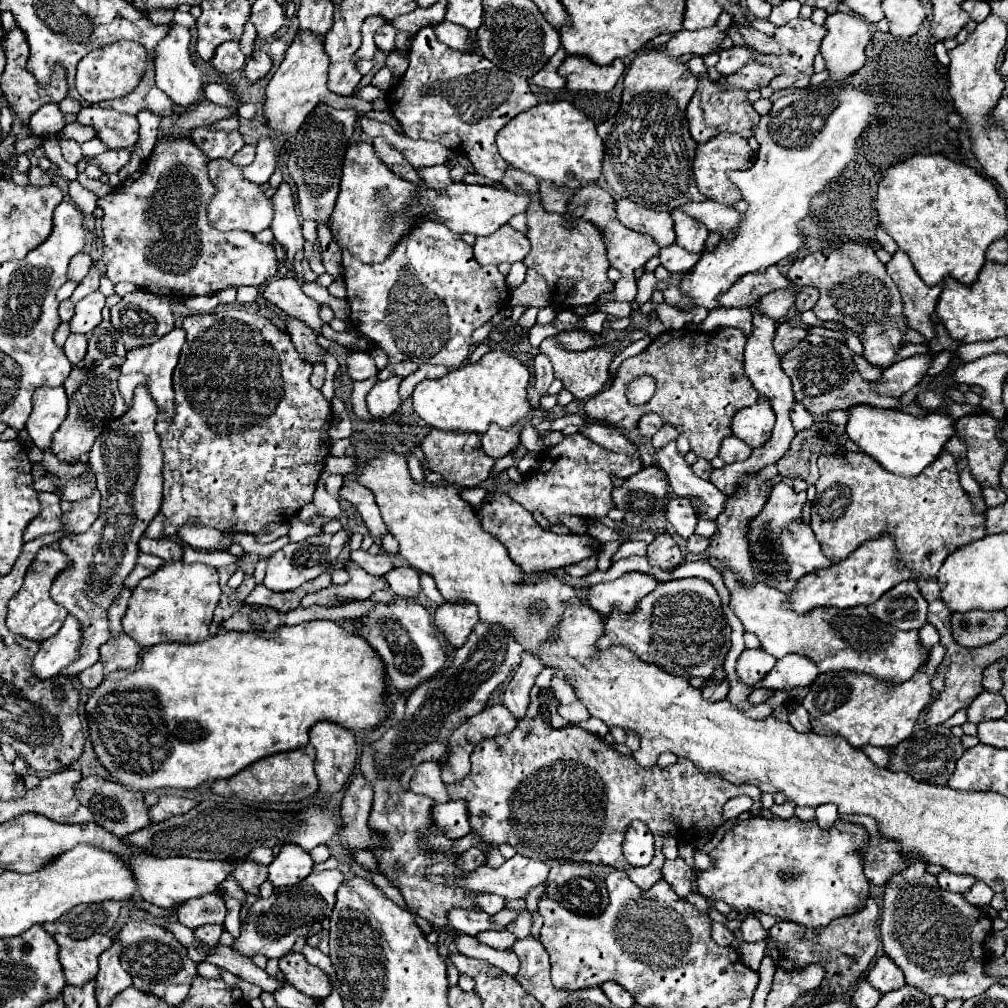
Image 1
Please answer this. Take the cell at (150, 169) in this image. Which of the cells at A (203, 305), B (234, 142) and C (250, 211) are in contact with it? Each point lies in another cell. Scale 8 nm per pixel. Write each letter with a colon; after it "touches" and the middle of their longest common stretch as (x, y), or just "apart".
A: touches (198, 295)
B: touches (199, 148)
C: touches (208, 203)

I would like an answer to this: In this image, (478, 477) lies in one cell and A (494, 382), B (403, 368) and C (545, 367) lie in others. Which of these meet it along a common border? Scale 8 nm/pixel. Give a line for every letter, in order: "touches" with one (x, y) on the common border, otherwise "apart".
A: touches (456, 431)
B: apart
C: apart

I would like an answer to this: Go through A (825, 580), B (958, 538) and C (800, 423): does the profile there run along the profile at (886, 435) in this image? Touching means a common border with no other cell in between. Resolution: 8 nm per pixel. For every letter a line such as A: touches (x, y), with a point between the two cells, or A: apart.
A: apart
B: touches (900, 475)
C: apart

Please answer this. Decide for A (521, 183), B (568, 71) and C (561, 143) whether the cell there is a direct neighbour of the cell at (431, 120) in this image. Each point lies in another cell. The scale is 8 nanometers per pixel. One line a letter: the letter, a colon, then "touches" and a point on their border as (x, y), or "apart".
A: touches (504, 173)
B: apart
C: touches (503, 127)

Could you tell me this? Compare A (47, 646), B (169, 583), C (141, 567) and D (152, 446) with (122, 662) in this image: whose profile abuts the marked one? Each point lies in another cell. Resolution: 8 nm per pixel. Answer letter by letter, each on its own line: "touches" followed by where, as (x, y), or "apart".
A: apart
B: touches (133, 640)
C: apart
D: touches (105, 643)

